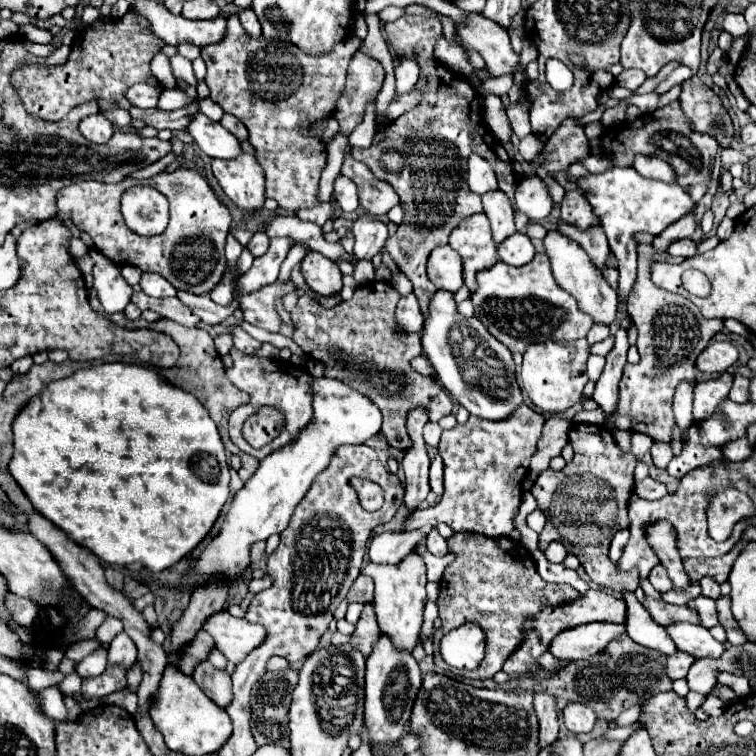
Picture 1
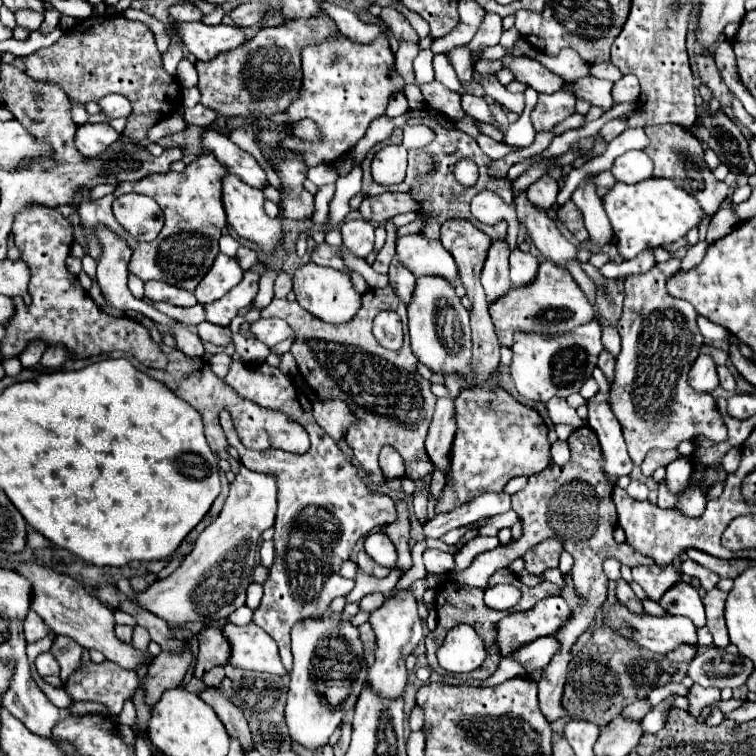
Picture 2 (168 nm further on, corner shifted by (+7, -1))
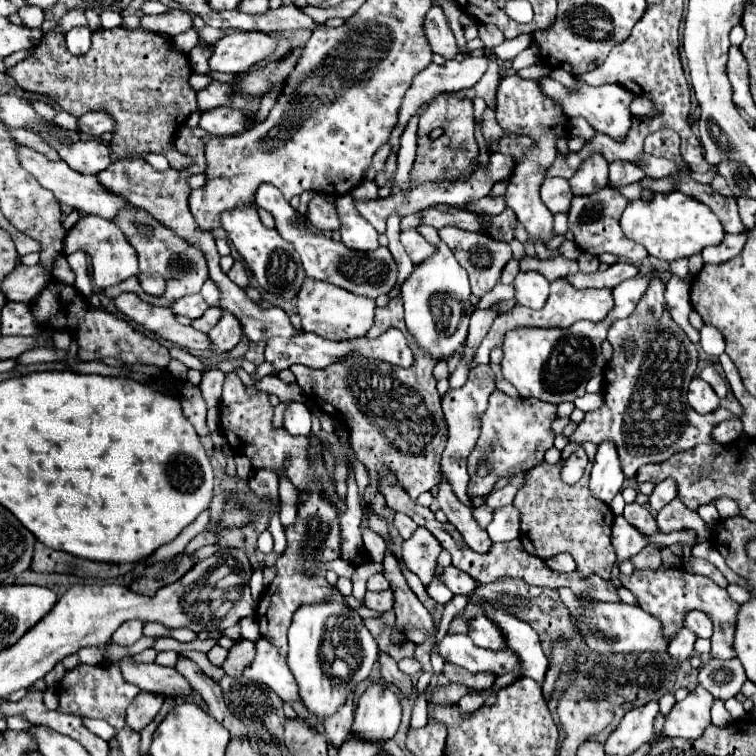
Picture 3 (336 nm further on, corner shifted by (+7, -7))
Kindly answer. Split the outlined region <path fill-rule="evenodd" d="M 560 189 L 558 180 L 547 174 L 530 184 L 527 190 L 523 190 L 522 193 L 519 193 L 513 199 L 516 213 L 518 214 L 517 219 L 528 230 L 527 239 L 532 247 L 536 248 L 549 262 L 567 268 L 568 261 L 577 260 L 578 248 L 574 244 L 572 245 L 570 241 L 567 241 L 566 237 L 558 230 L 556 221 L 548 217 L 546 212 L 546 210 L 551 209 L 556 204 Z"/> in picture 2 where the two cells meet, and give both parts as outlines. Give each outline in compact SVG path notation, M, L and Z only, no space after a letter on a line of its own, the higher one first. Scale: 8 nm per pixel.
M547 174L530 184L525 192L529 202L532 202L539 208L548 210L556 204L560 189L558 180Z
M524 190L513 199L518 214L517 219L528 230L527 239L532 247L557 266L567 268L568 261L577 260L578 248L567 241L558 230L556 221L548 217L544 208L529 202Z

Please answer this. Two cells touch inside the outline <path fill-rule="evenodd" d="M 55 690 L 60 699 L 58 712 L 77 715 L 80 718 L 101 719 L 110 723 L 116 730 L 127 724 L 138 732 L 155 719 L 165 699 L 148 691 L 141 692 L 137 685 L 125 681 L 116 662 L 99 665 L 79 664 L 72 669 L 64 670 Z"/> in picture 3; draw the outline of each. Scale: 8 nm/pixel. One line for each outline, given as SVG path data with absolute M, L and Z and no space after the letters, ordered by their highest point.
M116 662L99 665L79 664L72 669L64 670L55 690L60 699L58 712L77 715L80 718L101 719L110 723L116 730L125 726L127 707L140 692L137 685L125 681Z
M140 691L127 707L125 724L129 725L134 731L142 731L142 728L151 723L158 715L164 699L165 697L158 694Z

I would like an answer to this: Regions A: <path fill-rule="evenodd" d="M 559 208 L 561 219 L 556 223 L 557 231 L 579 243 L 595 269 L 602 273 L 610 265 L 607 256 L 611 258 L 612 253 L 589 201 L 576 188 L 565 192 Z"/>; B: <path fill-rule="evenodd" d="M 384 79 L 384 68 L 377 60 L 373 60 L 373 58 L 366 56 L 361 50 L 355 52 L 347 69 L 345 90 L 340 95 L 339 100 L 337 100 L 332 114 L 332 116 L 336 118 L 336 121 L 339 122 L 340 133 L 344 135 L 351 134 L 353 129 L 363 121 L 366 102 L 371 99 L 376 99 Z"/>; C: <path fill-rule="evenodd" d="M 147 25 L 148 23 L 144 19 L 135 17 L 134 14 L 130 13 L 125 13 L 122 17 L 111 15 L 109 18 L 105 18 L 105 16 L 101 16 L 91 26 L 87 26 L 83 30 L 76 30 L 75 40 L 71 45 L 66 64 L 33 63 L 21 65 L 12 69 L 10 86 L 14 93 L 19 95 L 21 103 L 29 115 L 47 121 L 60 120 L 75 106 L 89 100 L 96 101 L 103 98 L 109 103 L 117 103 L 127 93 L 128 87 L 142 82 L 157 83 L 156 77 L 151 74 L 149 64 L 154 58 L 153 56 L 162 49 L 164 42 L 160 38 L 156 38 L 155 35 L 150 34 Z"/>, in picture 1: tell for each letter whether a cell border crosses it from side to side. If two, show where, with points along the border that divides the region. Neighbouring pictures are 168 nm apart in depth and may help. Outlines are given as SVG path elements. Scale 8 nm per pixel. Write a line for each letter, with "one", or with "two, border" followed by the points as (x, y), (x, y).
A: two, border (559, 219), (582, 230), (598, 224)
B: one
C: one

